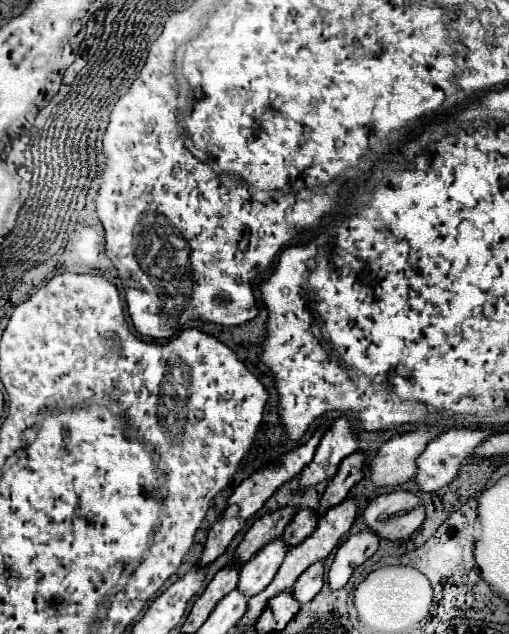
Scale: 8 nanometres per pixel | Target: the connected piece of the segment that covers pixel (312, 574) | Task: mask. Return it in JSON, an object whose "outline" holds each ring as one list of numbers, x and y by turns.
{"outline":[[318,562,298,578,298,582,292,586,292,596,294,600,298,600,298,604,306,604,320,592,322,586,324,586,324,562]]}

